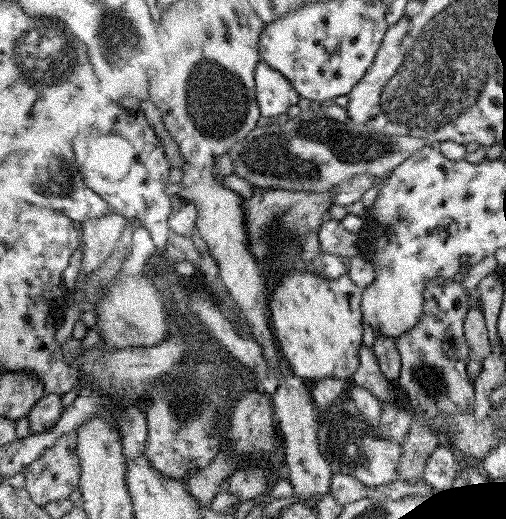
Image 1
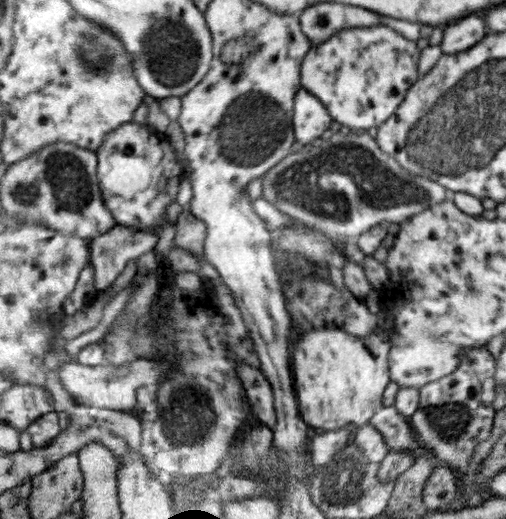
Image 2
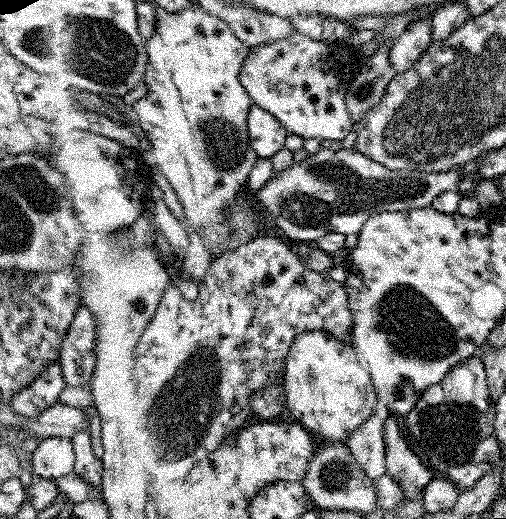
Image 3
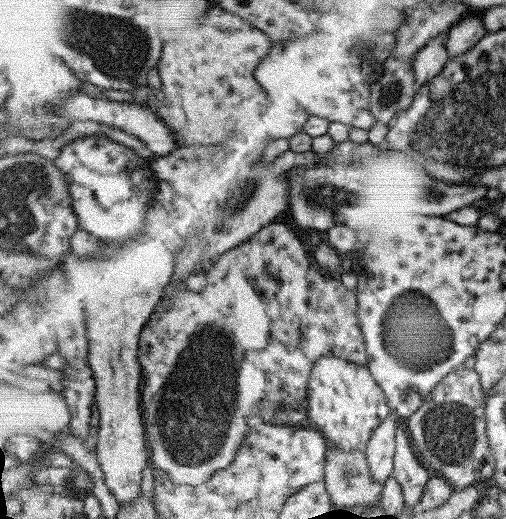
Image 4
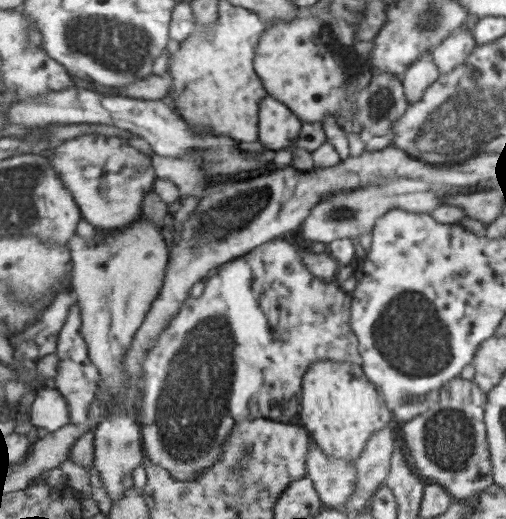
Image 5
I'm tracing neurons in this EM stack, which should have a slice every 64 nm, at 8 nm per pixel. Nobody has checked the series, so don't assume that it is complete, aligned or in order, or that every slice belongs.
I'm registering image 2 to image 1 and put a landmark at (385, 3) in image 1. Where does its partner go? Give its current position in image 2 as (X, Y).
(426, 47)

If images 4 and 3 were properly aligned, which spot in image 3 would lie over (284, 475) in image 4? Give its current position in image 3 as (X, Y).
(259, 466)

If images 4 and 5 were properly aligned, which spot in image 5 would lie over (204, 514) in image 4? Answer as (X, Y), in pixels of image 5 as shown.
(198, 515)

